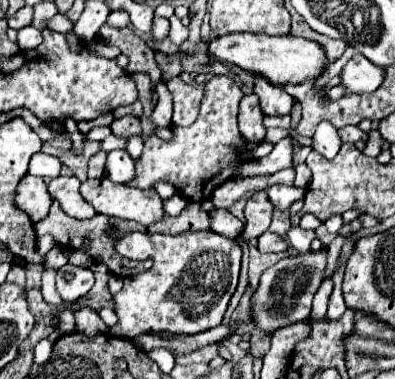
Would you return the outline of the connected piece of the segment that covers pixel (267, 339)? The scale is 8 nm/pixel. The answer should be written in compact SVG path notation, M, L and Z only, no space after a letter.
M266 334L264 338L251 344L250 352L254 357L264 356L268 352L271 344L271 334Z

